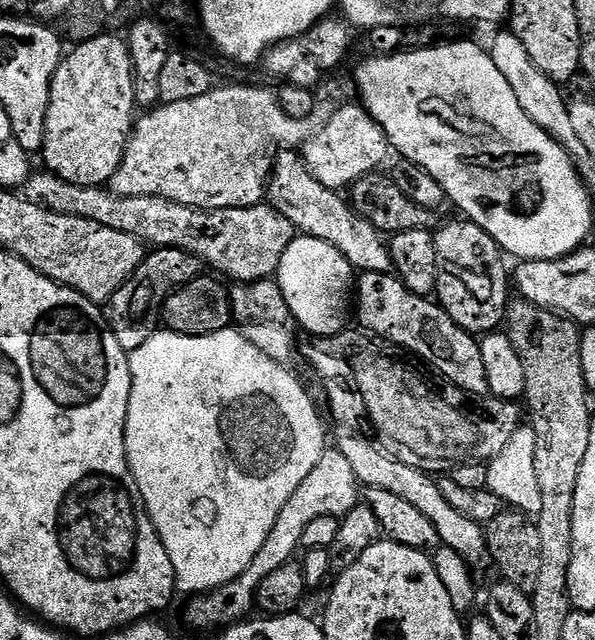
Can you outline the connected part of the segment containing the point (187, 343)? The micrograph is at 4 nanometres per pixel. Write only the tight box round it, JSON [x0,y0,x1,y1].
[125,328,327,596]

